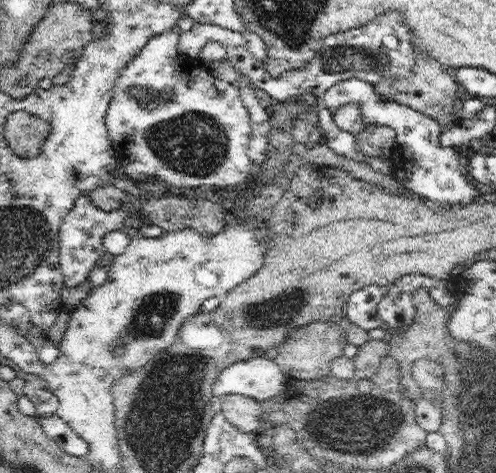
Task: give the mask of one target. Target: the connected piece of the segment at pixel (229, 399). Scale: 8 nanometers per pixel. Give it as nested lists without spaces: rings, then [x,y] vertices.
[[[227,394],[220,401],[226,420],[238,427],[240,431],[252,433],[259,430],[260,402],[248,395]]]

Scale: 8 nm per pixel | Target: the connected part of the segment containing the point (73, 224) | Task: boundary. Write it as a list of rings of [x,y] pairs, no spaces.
[[[156,179],[145,183],[135,182],[135,184],[144,190],[144,195],[141,197],[136,197],[136,195],[132,196],[131,205],[127,207],[120,207],[111,211],[102,210],[94,206],[90,197],[86,194],[79,196],[75,200],[72,210],[64,217],[63,223],[59,228],[59,265],[63,274],[64,287],[74,288],[74,286],[80,286],[82,282],[86,282],[90,272],[96,267],[96,262],[107,253],[104,245],[102,245],[104,236],[108,232],[112,232],[112,230],[121,230],[124,220],[126,220],[132,210],[138,211],[140,204],[144,200],[168,196],[171,191],[170,186],[164,184],[164,181],[158,181]]]

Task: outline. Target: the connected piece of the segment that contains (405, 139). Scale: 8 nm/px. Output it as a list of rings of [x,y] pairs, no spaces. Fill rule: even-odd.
[[[359,78],[341,79],[330,86],[322,103],[332,113],[338,108],[354,103],[360,107],[366,125],[388,125],[394,129],[395,148],[402,154],[400,166],[392,166],[392,174],[405,187],[417,195],[426,198],[434,205],[468,205],[480,199],[480,192],[472,181],[468,181],[460,172],[459,153],[455,147],[444,147],[440,143],[440,134],[444,131],[438,121],[394,100],[385,100],[376,93],[374,85]]]

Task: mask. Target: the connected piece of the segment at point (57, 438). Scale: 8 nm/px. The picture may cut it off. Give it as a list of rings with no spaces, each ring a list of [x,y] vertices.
[[[56,413],[54,416],[37,416],[47,438],[54,440],[69,455],[85,457],[88,452],[87,443],[74,432],[68,423],[64,422]]]

